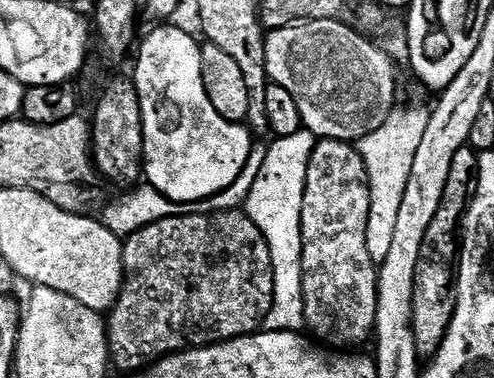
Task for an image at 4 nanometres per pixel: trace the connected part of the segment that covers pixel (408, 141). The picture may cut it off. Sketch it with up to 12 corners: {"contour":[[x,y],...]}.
{"contour":[[395,109],[356,144],[367,165],[367,251],[381,264],[426,112]]}

